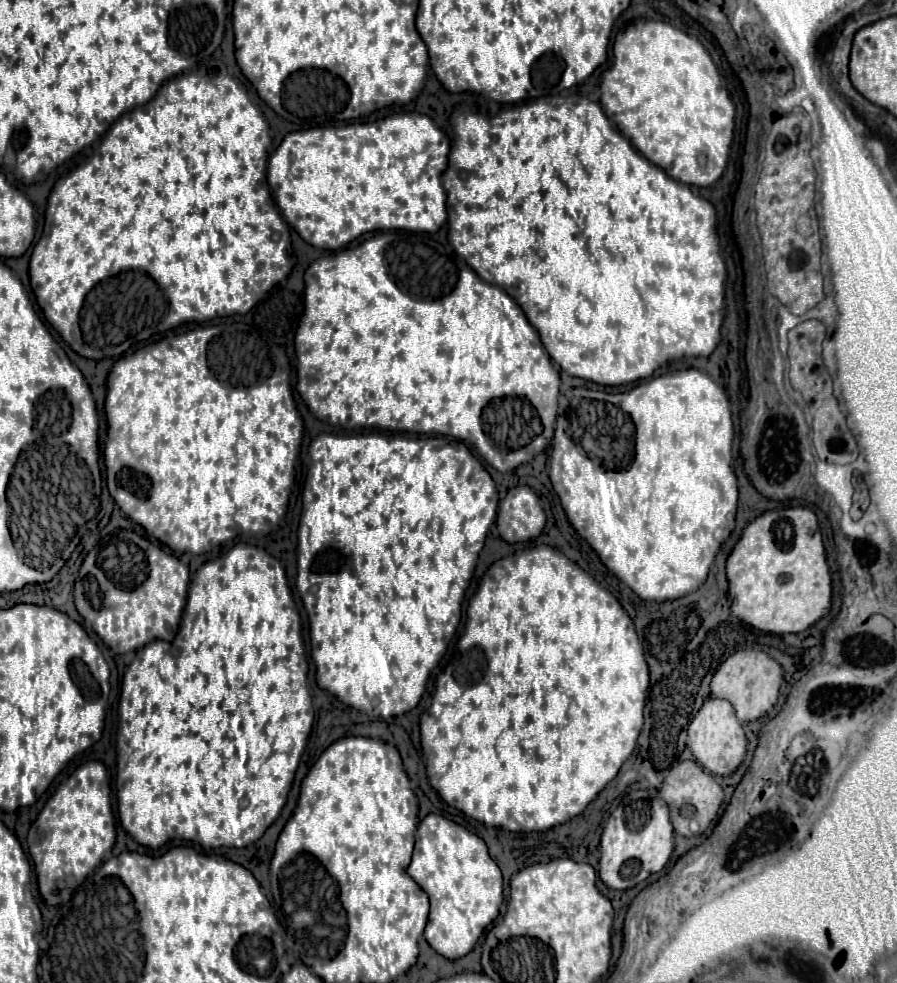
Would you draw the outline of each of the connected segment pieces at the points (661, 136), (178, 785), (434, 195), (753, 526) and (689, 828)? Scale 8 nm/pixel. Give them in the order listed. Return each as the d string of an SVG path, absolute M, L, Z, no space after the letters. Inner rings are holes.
M637 21L615 37L613 65L603 73L601 107L617 129L673 179L709 187L721 179L735 129L735 105L705 47L663 21ZM681 155L681 165L673 165Z
M243 543L235 545L225 557L205 563L197 571L195 579L189 585L189 597L181 619L181 629L173 643L153 641L139 649L135 661L129 665L123 677L119 701L117 811L123 829L131 833L131 837L139 845L147 849L161 849L169 841L189 841L201 845L203 849L247 847L259 841L261 839L259 835L263 835L267 827L279 817L313 725L312 696L307 685L308 666L301 636L301 621L285 577L286 573L281 563L275 557L271 557L265 549L257 549ZM245 795L249 795L249 813L243 813L243 821L239 821L241 801Z
M399 113L375 123L319 127L289 133L267 167L267 181L285 221L317 249L337 251L371 231L439 231L447 221L447 195L441 183L449 167L451 143L443 131L419 113Z
M807 507L767 511L749 523L727 559L731 613L767 633L801 633L831 609L831 573L817 517Z
M695 761L675 763L667 771L667 777L665 777L665 781L663 781L661 789L659 789L659 795L669 805L671 823L673 823L675 833L683 835L683 837L703 835L707 831L707 827L711 825L711 821L717 817L719 807L723 803L723 789L721 789L721 785L713 779L711 773L705 773L705 769L701 765L697 765ZM683 807L691 807L693 815L683 815Z

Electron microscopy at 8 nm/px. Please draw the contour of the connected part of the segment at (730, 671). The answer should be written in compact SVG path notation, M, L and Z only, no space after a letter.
M737 651L727 661L723 661L721 667L717 669L717 673L713 675L711 695L717 699L729 701L737 713L737 719L741 723L749 723L749 721L763 717L767 711L771 711L775 707L781 681L783 681L781 665L775 659L771 659L767 653L763 653L763 651Z

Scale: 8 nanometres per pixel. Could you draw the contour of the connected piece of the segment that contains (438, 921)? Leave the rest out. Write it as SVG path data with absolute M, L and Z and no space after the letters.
M431 813L415 831L415 851L407 873L431 901L431 913L425 927L427 943L445 959L461 959L471 953L487 925L499 915L503 903L503 877L489 857L483 839L453 821Z

